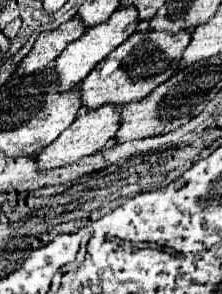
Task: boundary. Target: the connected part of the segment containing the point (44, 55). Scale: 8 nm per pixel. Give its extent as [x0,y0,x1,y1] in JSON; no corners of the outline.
[17,16,87,74]

